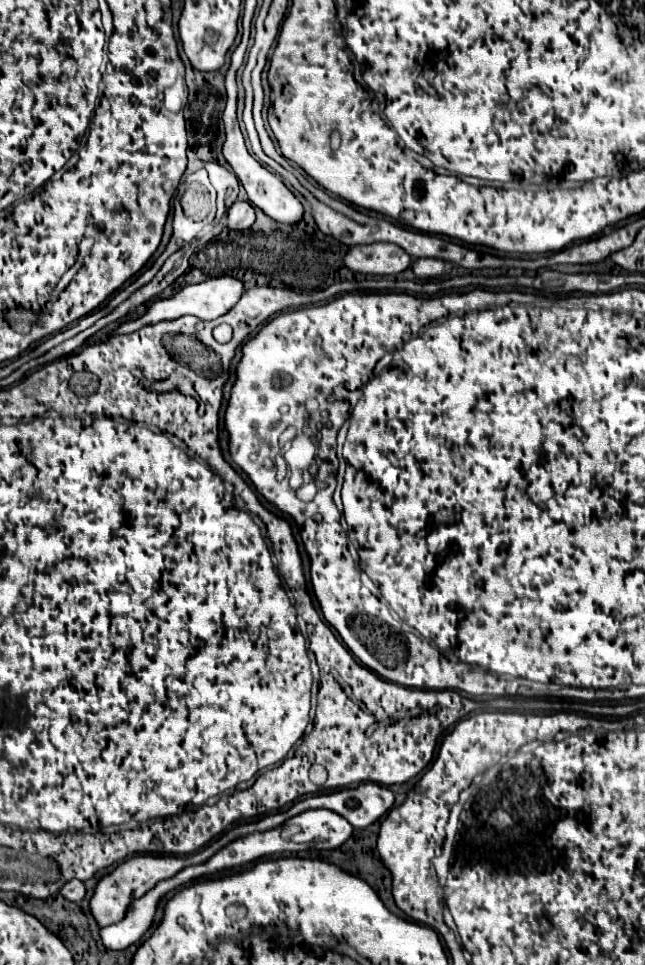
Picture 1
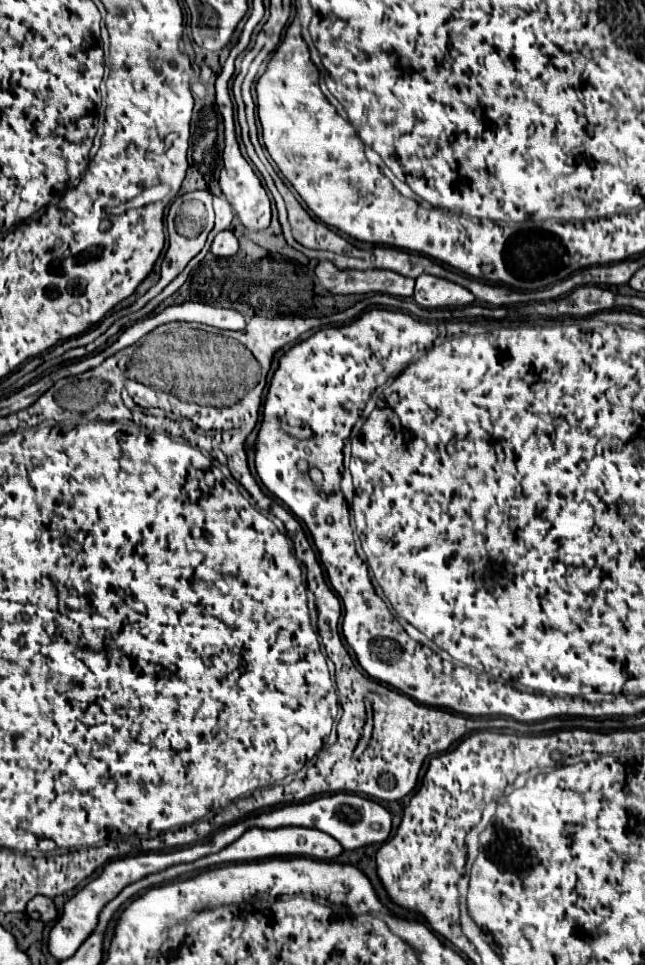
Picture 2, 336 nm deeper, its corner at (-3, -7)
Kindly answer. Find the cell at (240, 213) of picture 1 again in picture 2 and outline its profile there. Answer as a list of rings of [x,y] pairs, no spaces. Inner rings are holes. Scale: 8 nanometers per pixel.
[[[226,229],[226,231],[220,231],[220,233],[214,237],[210,251],[212,251],[216,257],[232,257],[232,255],[238,251],[238,247],[240,247],[240,245],[238,245],[236,235],[234,235],[230,229]]]

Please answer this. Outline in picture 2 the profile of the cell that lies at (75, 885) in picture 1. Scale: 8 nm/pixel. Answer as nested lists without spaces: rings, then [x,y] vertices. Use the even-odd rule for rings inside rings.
[[[38,895],[38,897],[34,897],[34,899],[28,903],[26,911],[28,911],[30,917],[34,917],[34,919],[42,919],[42,921],[52,921],[52,919],[58,917],[58,911],[56,911],[54,901],[52,901],[50,897],[46,897],[46,895]]]

